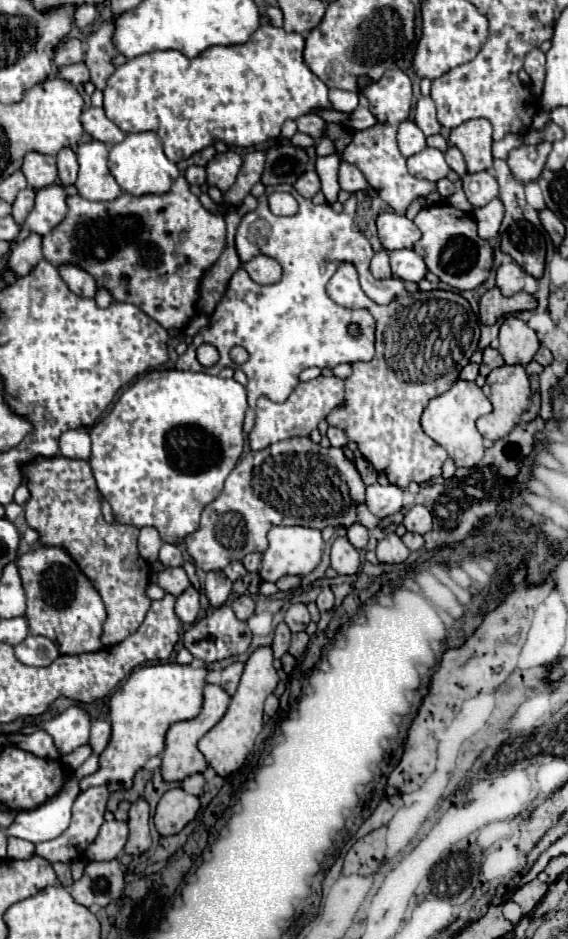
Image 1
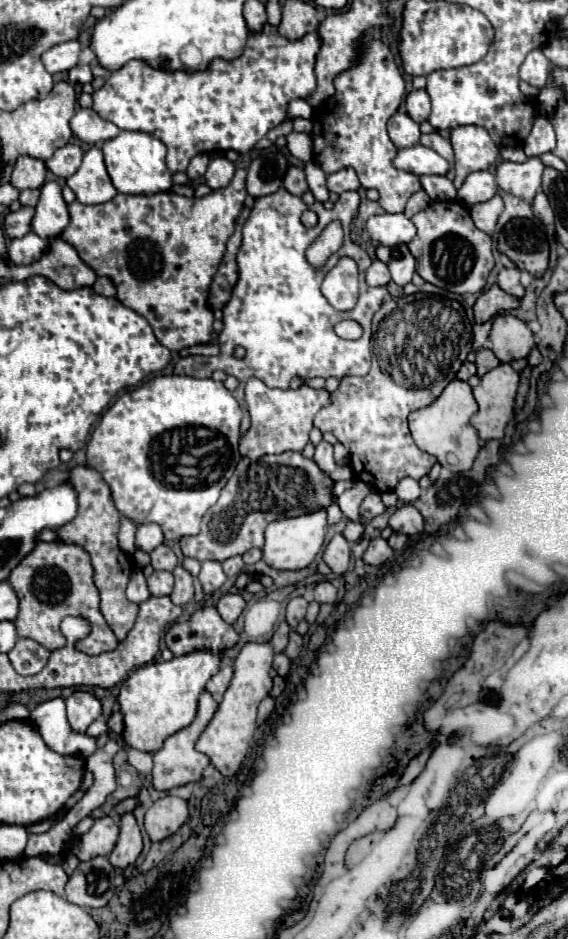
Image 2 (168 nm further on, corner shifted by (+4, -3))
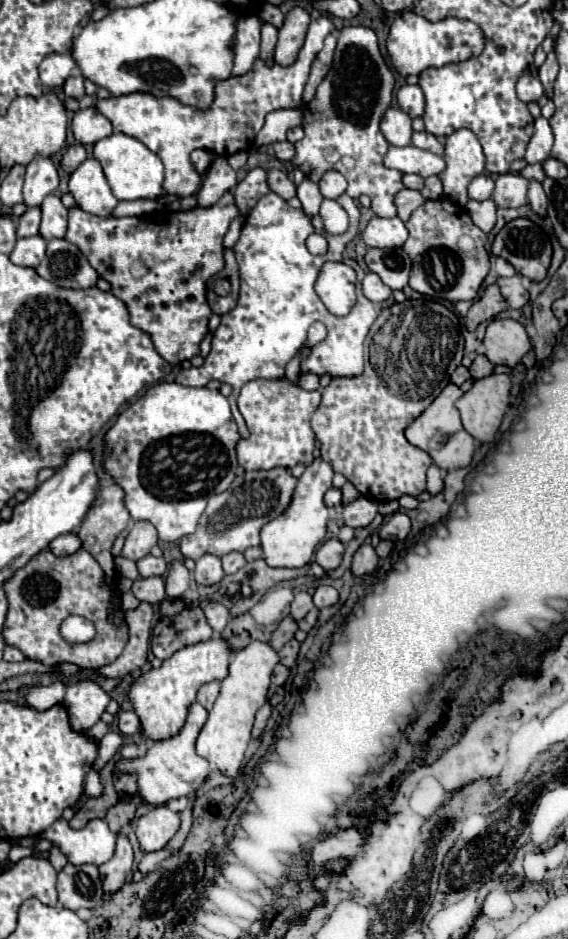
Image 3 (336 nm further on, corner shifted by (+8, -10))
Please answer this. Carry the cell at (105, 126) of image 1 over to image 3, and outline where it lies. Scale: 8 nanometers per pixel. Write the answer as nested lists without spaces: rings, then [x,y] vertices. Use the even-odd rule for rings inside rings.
[[[86,108],[74,114],[72,132],[74,132],[76,142],[86,146],[86,144],[96,144],[98,140],[110,136],[114,130],[112,130],[110,120],[102,116],[96,108]]]

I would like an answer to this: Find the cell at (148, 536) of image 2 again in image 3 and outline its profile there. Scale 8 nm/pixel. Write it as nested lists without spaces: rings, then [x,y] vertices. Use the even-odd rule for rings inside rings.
[[[138,520],[132,522],[134,526],[130,528],[126,540],[124,540],[124,548],[122,548],[122,556],[130,558],[130,560],[140,560],[146,554],[150,554],[150,548],[158,542],[158,532],[156,528],[146,522],[146,520]]]

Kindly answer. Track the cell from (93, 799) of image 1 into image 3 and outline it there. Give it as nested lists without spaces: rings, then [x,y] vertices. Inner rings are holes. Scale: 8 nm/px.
[[[108,732],[108,736],[104,736],[100,740],[100,752],[98,752],[98,758],[94,762],[94,770],[102,770],[104,764],[120,750],[122,746],[122,738],[118,732]]]

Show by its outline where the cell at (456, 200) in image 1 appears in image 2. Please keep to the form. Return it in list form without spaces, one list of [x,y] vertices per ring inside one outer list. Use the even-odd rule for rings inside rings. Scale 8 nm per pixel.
[[[464,125],[452,129],[450,143],[456,153],[456,177],[454,177],[456,189],[462,187],[468,173],[488,169],[500,155],[488,131],[478,125]]]

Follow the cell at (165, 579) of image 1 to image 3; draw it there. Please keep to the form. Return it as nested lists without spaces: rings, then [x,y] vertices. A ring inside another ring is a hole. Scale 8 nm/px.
[[[138,578],[132,584],[132,594],[140,602],[158,604],[166,598],[166,592],[162,592],[162,578]]]

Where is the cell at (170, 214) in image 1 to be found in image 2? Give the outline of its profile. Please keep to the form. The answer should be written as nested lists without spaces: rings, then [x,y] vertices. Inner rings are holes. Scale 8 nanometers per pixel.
[[[238,169],[228,187],[208,193],[200,199],[188,199],[184,195],[164,191],[152,195],[124,195],[118,193],[112,201],[102,205],[82,205],[74,201],[68,205],[70,223],[60,233],[60,239],[70,243],[80,259],[94,269],[96,275],[110,277],[116,287],[116,297],[148,319],[156,339],[170,351],[180,351],[182,347],[208,343],[212,333],[214,315],[208,309],[208,285],[216,273],[216,265],[224,255],[226,241],[234,233],[234,221],[242,211],[246,199],[246,169]],[[108,253],[118,255],[118,267],[108,267],[104,257]],[[124,259],[132,259],[132,275],[130,265]]]

